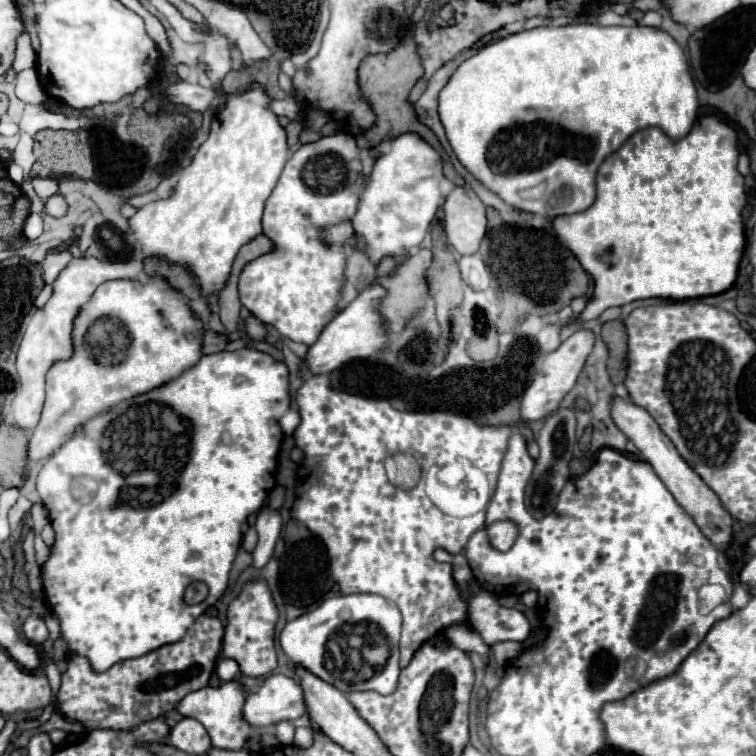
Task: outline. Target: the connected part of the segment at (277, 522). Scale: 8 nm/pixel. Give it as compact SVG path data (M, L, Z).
M261 508L259 514L257 514L257 534L259 534L259 542L253 550L253 566L255 568L263 568L269 558L273 556L273 548L275 548L275 542L281 534L281 514L279 510L271 510L271 508Z

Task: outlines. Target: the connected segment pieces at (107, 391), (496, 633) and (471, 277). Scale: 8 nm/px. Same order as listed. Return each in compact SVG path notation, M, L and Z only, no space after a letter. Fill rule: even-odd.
M145 276L137 280L103 282L75 316L71 334L71 358L55 362L47 372L47 400L41 420L31 434L29 460L51 456L55 448L63 446L63 442L67 442L67 438L71 438L75 430L87 424L91 418L113 410L119 402L133 398L135 394L147 394L147 390L155 390L155 386L163 386L171 382L171 378L177 378L179 374L195 366L195 362L199 362L199 358L203 356L203 332L205 324L195 318L189 302L181 296L179 290L165 286L165 278Z
M479 592L475 596L461 594L461 598L467 602L467 620L469 620L469 624L483 636L485 644L493 646L493 644L505 642L505 640L523 642L529 636L529 620L525 618L525 614L519 612L517 608L499 606L499 602L489 592Z
M479 254L463 256L459 260L459 270L461 270L461 278L465 280L465 284L471 286L473 290L487 290L489 288L491 274Z

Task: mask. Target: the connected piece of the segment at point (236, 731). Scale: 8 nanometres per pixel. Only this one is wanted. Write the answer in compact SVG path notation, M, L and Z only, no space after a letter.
M229 680L219 686L205 686L203 690L195 690L191 694L187 694L187 698L183 698L183 702L179 702L179 706L175 706L175 710L183 716L199 720L205 726L205 730L209 732L213 748L241 750L241 748L245 748L249 734L251 734L251 726L247 726L247 722L243 722L243 702L245 702L243 684L237 680Z

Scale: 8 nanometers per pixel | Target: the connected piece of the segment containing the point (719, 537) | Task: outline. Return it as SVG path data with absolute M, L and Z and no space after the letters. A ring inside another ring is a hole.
M613 396L611 398L611 418L613 418L615 426L637 446L637 450L641 452L641 458L653 466L657 476L663 480L663 484L669 488L669 492L675 496L675 500L683 506L683 510L695 520L695 524L701 528L701 532L719 550L727 550L727 546L731 544L731 530L733 530L733 520L731 520L729 512L723 508L723 504L719 502L715 492L681 458L681 454L675 450L673 442L663 434L663 430L651 418L651 414L647 414L647 410L633 404L631 400Z

